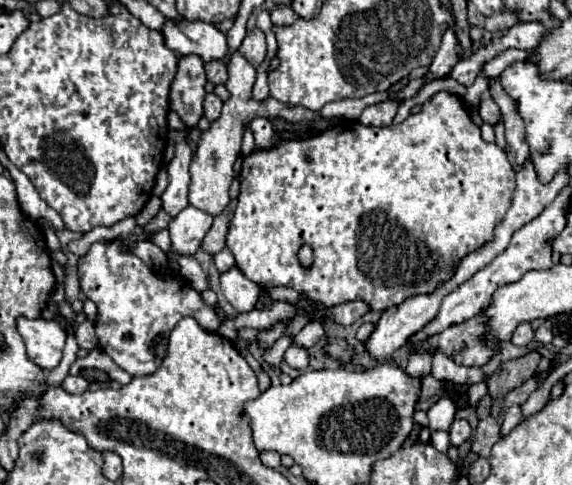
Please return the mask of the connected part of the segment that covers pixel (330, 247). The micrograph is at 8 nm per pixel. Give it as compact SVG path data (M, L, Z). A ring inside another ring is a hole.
M440 92L432 96L428 102L424 102L422 112L408 116L402 124L390 124L386 128L374 128L364 126L354 120L344 120L342 124L310 136L306 140L292 140L284 146L276 146L270 150L256 150L248 154L242 162L240 170L240 196L238 196L238 208L234 210L234 218L230 220L230 230L226 236L226 246L236 258L236 266L244 272L244 276L260 286L260 300L256 304L256 310L264 310L270 306L272 298L268 296L268 288L274 286L286 286L296 288L300 294L308 296L314 302L320 302L324 306L336 306L342 302L352 300L364 300L372 312L380 312L390 308L392 304L398 306L410 296L418 294L432 294L436 286L450 280L456 264L466 258L472 250L488 244L494 240L494 230L506 216L506 210L512 202L514 192L514 170L510 162L506 160L506 152L496 146L488 144L480 138L480 128L470 120L468 112L462 108L458 96L452 96L448 92ZM302 244L308 244L314 250L314 262L310 268L302 268L298 260L298 250Z

